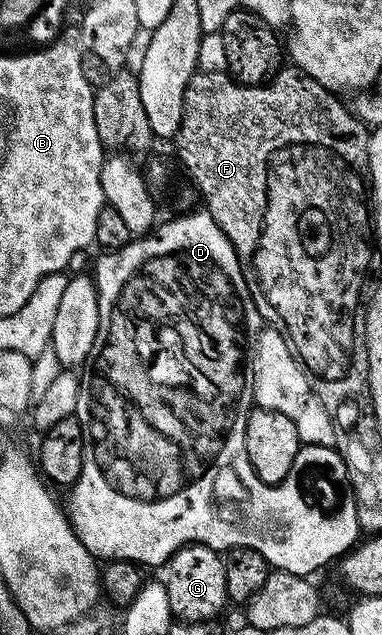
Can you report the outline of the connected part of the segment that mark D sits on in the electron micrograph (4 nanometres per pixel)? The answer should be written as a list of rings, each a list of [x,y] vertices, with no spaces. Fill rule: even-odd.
[[[188,211],[183,215],[176,215],[180,217],[174,218],[173,221],[166,222],[165,225],[163,225],[163,223],[157,224],[154,231],[149,231],[143,235],[137,236],[135,239],[129,241],[126,247],[101,252],[99,254],[101,257],[96,261],[94,280],[96,290],[98,291],[98,335],[94,335],[94,347],[90,347],[90,355],[84,360],[82,372],[79,374],[80,394],[78,395],[77,409],[74,416],[80,421],[80,426],[84,432],[84,462],[82,463],[80,478],[77,479],[76,484],[71,486],[70,489],[70,493],[72,493],[72,513],[70,509],[72,529],[78,535],[78,539],[82,544],[92,552],[92,556],[97,559],[103,559],[105,562],[133,561],[140,567],[147,567],[146,565],[157,565],[157,567],[160,567],[172,558],[174,551],[178,551],[184,545],[209,545],[211,549],[217,551],[253,549],[254,551],[258,551],[258,555],[262,555],[262,559],[268,561],[269,566],[271,566],[273,570],[282,573],[293,573],[299,577],[311,578],[313,576],[312,573],[318,572],[323,565],[330,564],[332,560],[333,564],[337,559],[343,557],[362,537],[362,530],[358,523],[358,511],[356,510],[356,497],[353,495],[352,488],[348,482],[346,463],[342,459],[342,455],[333,446],[301,444],[298,455],[294,459],[294,467],[290,467],[290,475],[286,475],[284,481],[281,481],[279,485],[267,485],[258,479],[258,475],[246,455],[246,443],[244,440],[246,439],[246,419],[248,418],[248,412],[254,407],[254,402],[252,400],[252,359],[254,356],[256,337],[260,334],[262,328],[262,318],[252,298],[250,287],[244,278],[244,268],[240,266],[240,260],[234,251],[234,247],[230,243],[230,239],[226,239],[226,235],[218,227],[218,223],[214,223],[214,219],[208,212],[196,212],[197,211]]]

